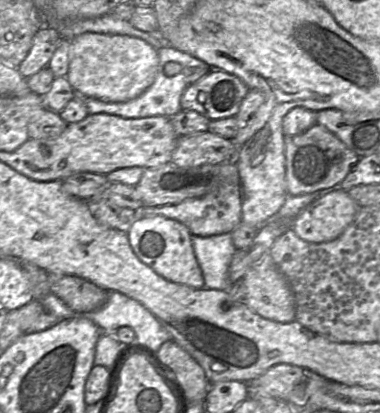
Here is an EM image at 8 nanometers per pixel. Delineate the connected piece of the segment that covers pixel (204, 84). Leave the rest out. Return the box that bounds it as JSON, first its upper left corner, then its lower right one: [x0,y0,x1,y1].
[180,70,249,121]

